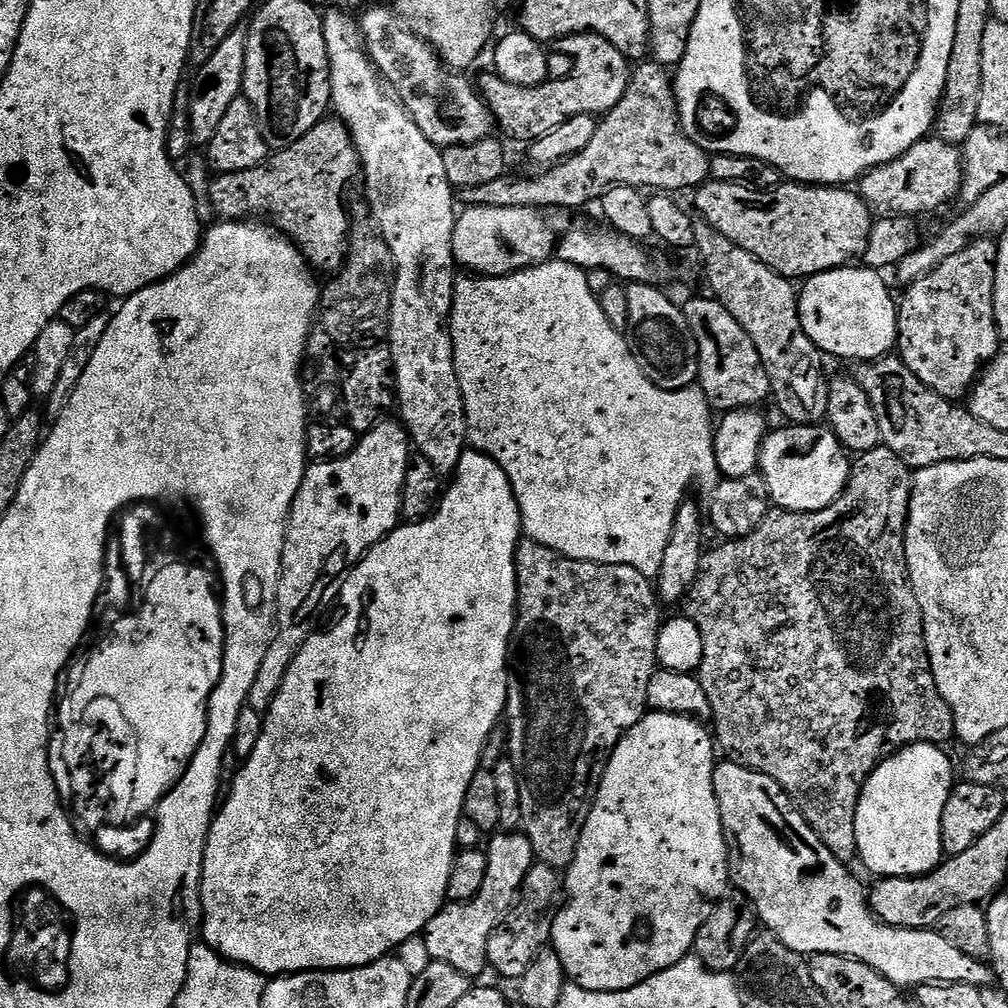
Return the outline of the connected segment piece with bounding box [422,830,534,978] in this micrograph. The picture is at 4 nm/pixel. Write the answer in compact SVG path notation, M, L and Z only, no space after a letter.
M500 830L487 841L486 879L482 890L474 898L461 904L445 903L422 933L433 960L445 963L471 978L478 978L489 967L488 943L490 934L508 915L508 909L516 903L526 874L532 869L534 857L528 837L520 830Z

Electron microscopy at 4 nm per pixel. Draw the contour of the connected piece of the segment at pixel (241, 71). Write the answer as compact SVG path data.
M247 27L236 28L220 43L218 50L206 58L204 64L195 69L196 77L190 80L190 106L188 107L188 122L192 143L196 146L207 146L218 134L218 126L226 114L226 109L236 100L241 99L244 91L244 75L246 74L246 42Z

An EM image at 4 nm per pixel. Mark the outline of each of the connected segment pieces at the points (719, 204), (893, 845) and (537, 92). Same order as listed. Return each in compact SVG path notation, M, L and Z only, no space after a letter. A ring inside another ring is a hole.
M709 179L707 184L695 189L694 196L699 219L718 230L718 234L730 238L734 246L754 254L754 258L770 266L779 276L793 282L803 282L810 276L843 269L847 260L863 257L874 223L874 213L860 197L859 191L844 186L782 182L777 188L761 190L747 183L727 184Z
M911 744L909 748L902 748L893 756L887 756L868 776L868 781L860 792L860 801L856 807L856 851L859 863L864 863L873 872L873 877L925 876L927 872L932 872L938 867L941 860L945 859L946 853L942 846L942 810L946 806L946 798L954 787L954 779L952 780L952 760L944 751L945 749L938 744Z
M593 32L564 37L563 52L572 59L572 69L564 80L551 80L534 87L508 83L495 72L478 79L478 90L491 110L495 123L512 140L531 142L550 134L562 122L575 116L599 118L609 112L626 94L633 69L627 56L606 38Z

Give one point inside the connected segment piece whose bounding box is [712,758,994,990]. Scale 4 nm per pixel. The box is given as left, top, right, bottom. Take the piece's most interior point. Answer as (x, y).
(812, 902)

